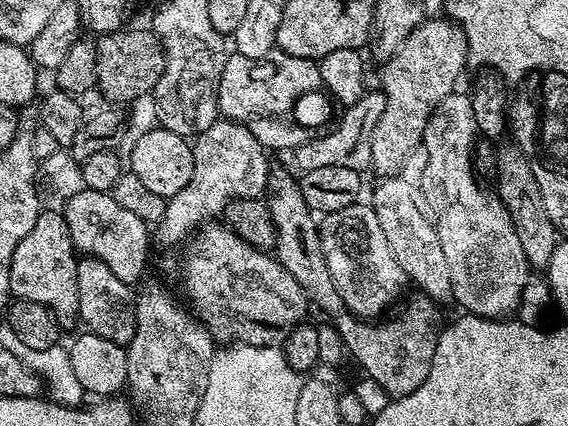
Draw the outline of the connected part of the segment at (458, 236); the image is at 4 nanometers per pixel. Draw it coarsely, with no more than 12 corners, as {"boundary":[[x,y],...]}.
{"boundary":[[469,95],[427,121],[439,245],[462,312],[504,319],[531,269],[473,172]]}

